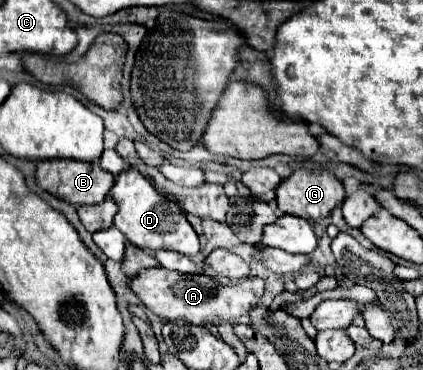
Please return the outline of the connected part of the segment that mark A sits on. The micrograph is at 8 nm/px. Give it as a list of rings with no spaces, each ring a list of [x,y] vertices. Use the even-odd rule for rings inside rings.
[[[159,266],[159,268],[147,268],[147,270],[139,272],[139,276],[135,276],[131,280],[131,290],[161,320],[185,318],[191,324],[205,326],[205,324],[215,324],[217,318],[223,318],[227,322],[237,322],[245,314],[249,314],[249,310],[255,306],[255,302],[263,294],[263,280],[245,278],[245,280],[229,284],[229,286],[219,286],[209,276],[171,272],[171,270]]]

